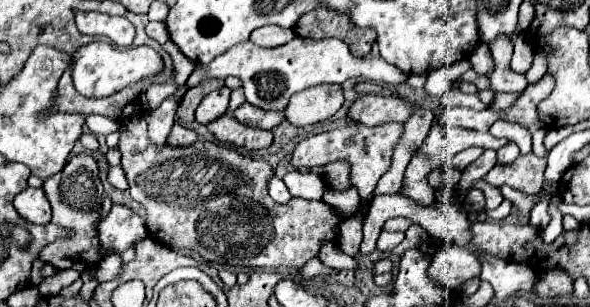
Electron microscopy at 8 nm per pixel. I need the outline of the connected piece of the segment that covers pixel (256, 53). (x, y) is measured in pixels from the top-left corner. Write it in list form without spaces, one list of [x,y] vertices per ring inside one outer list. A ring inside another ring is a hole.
[[[293,37],[289,43],[279,45],[279,47],[271,47],[271,49],[263,49],[259,45],[253,45],[251,41],[239,43],[233,49],[227,49],[223,55],[215,57],[211,63],[207,65],[199,65],[187,85],[195,87],[203,77],[217,77],[217,79],[225,79],[229,75],[235,75],[243,81],[243,89],[245,89],[245,99],[247,103],[265,109],[265,111],[283,111],[289,105],[289,99],[313,85],[319,83],[343,83],[347,79],[353,77],[361,77],[367,81],[379,81],[379,83],[403,83],[407,79],[407,75],[403,75],[397,67],[389,65],[387,61],[383,61],[381,57],[371,59],[357,59],[351,55],[349,47],[341,41],[341,39],[305,39],[305,37]]]

